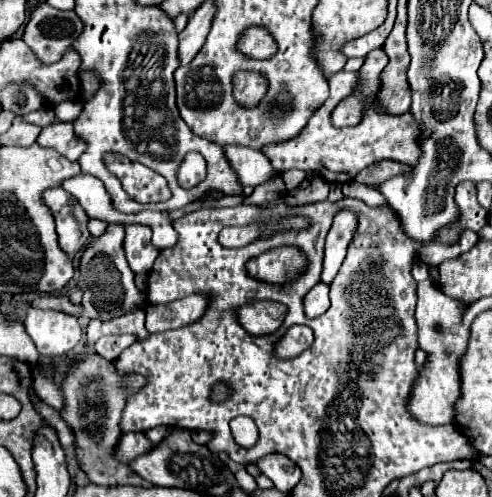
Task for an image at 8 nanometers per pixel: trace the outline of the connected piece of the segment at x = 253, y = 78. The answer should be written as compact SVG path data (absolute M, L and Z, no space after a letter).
M239 72L235 74L235 98L243 106L255 106L267 92L267 82L263 76L255 72Z

